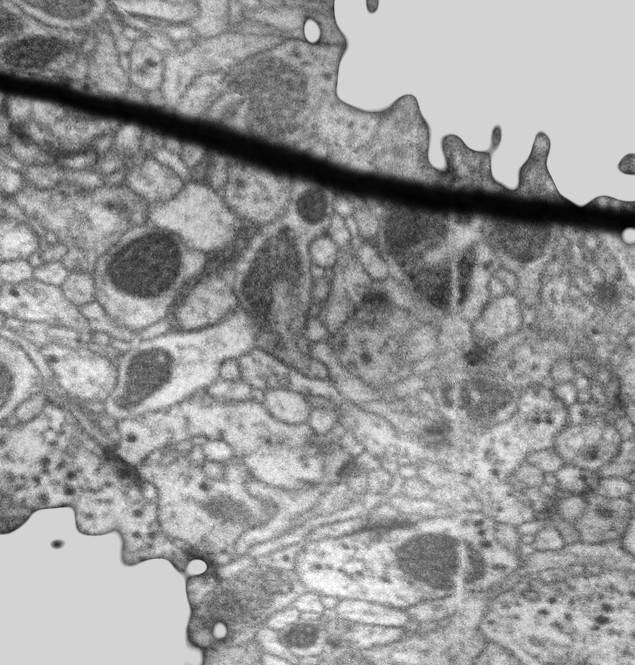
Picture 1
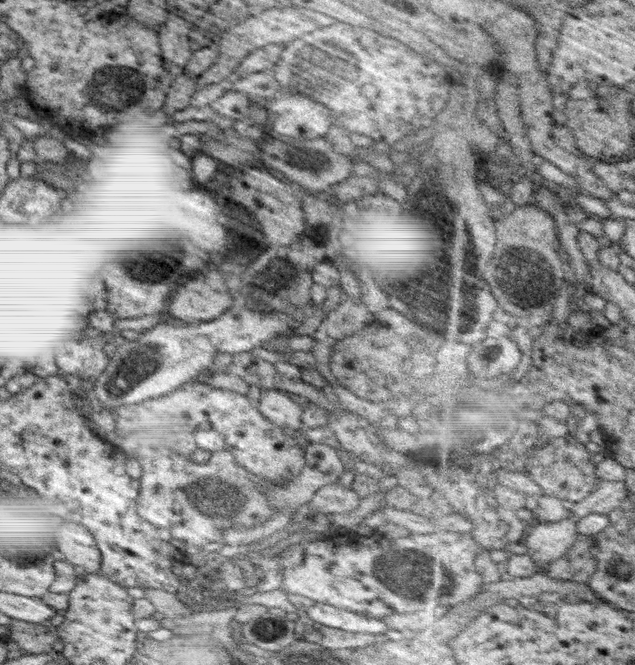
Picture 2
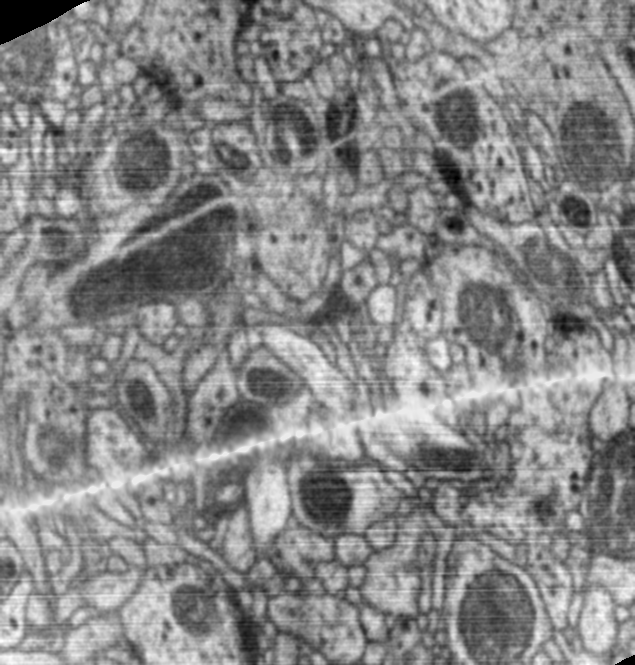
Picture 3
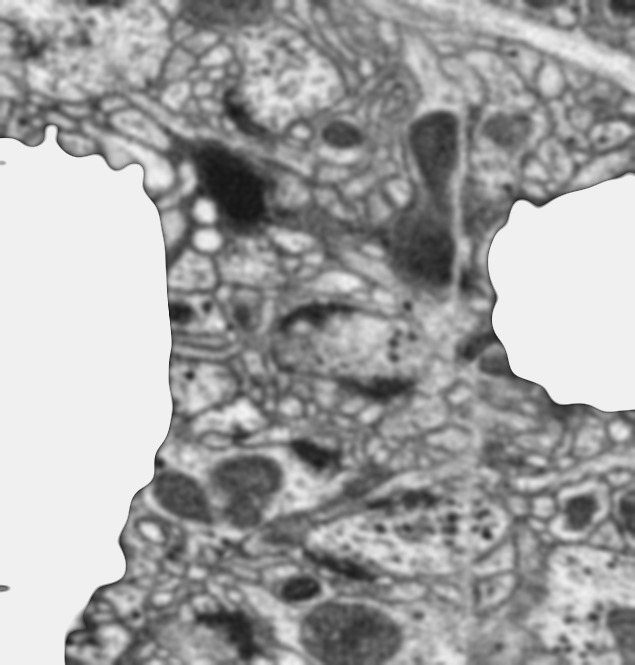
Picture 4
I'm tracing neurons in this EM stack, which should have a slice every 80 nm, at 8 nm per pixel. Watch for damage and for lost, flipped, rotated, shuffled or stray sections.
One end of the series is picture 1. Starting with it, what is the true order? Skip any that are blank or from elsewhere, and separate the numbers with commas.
1, 2, 3, 4

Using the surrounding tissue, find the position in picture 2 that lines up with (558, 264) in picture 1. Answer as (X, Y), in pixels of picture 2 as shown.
(559, 313)

